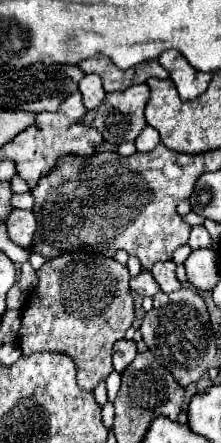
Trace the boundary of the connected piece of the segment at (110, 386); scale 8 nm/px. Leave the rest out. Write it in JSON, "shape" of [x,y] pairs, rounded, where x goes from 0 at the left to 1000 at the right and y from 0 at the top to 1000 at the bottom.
{"shape":[[[507,840],[480,858],[480,880],[489,880],[489,903],[516,907],[534,880],[543,880],[543,844],[534,840]]]}

